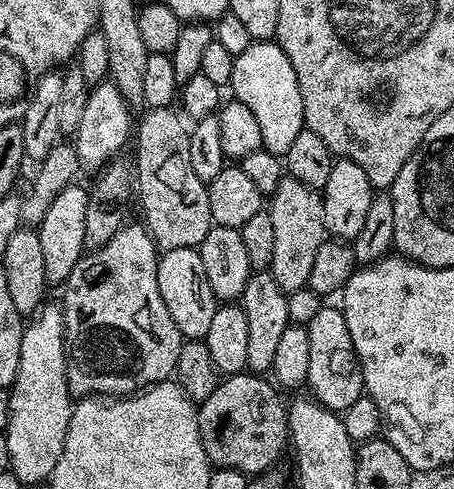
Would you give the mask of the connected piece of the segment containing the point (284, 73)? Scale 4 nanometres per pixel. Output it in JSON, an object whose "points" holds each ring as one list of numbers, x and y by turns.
{"points":[[277,40,254,41,244,52,235,56,232,79,228,86,233,100,244,103,252,111,260,127,262,148,267,153,285,155,296,135,304,128,304,99,300,99,300,83,296,83,296,71,288,63,288,55,279,47]]}

